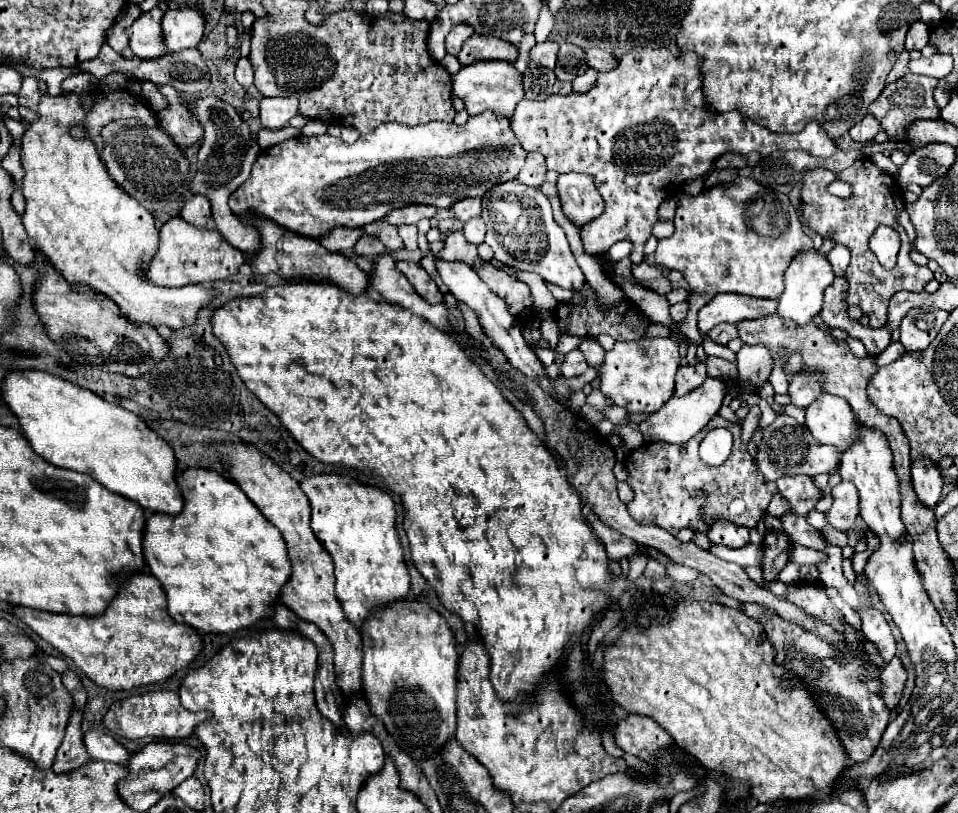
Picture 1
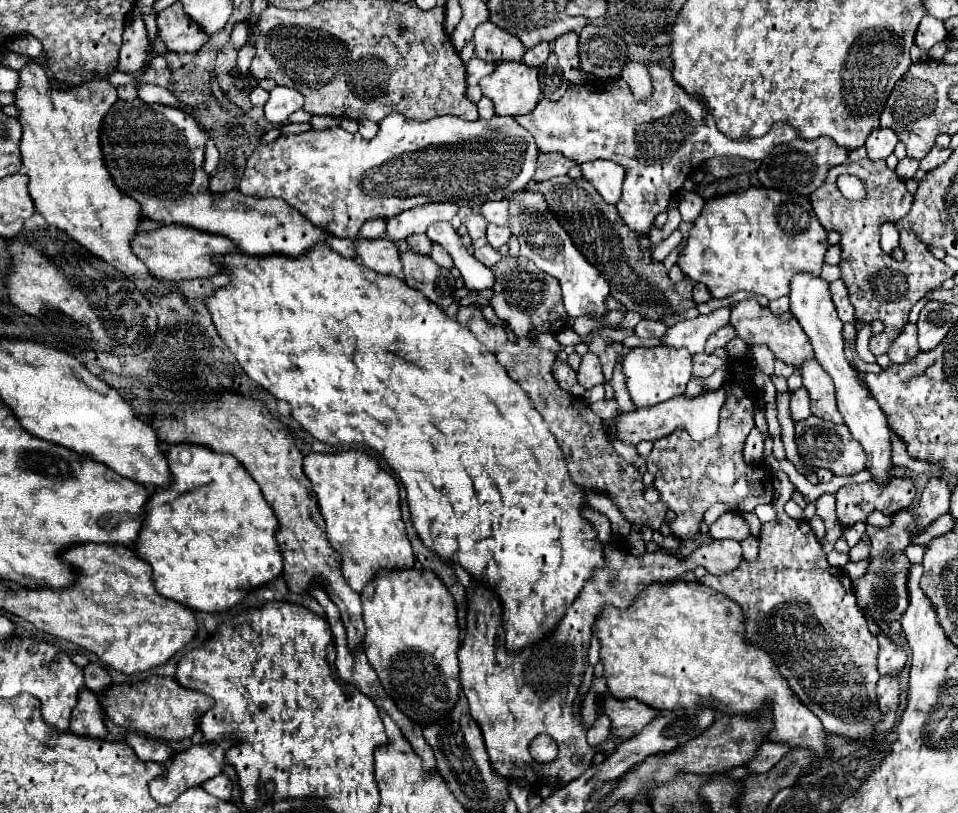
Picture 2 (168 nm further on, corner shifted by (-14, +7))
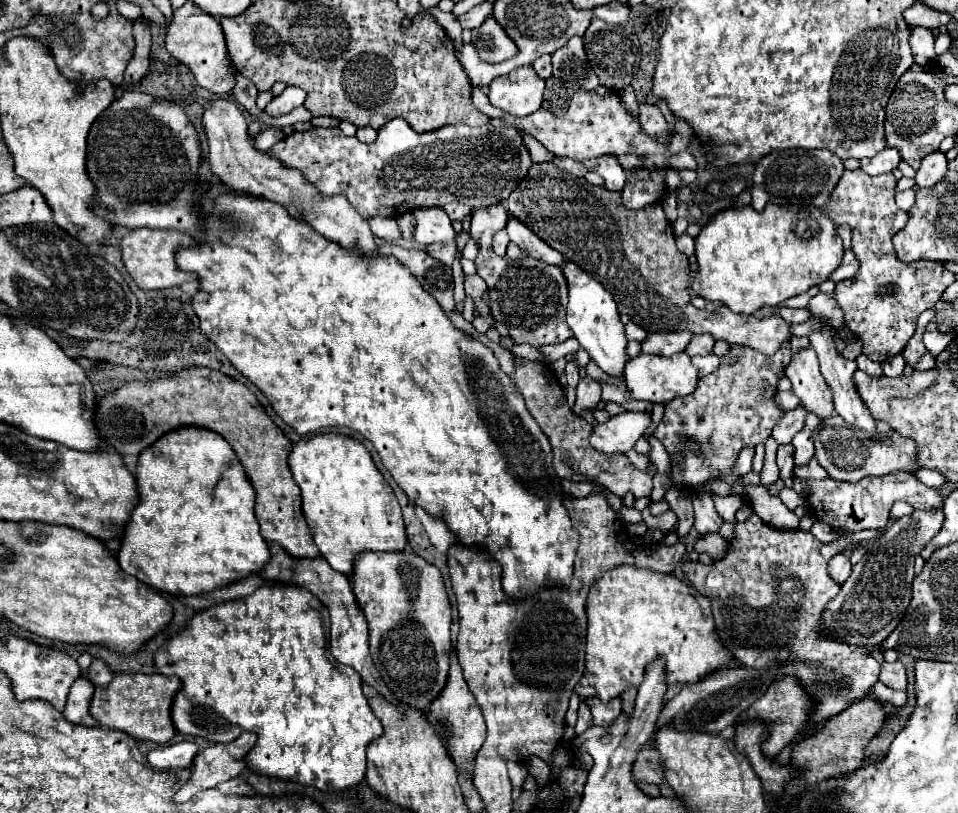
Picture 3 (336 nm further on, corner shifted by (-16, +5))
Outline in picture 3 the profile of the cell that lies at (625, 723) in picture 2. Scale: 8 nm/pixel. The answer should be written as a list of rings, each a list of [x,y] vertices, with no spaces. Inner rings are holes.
[[[592,697],[592,699],[586,699],[586,703],[590,705],[594,725],[600,725],[604,729],[608,729],[608,725],[612,725],[618,719],[620,711],[622,711],[622,701],[620,699],[612,699],[608,703],[602,703],[600,699]]]

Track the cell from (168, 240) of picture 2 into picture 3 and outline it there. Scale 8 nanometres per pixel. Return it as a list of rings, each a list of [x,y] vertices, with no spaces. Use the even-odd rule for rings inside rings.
[[[136,229],[124,235],[122,239],[122,261],[136,281],[140,289],[166,289],[174,285],[182,285],[186,281],[196,279],[196,273],[188,273],[178,269],[176,265],[176,251],[180,247],[192,247],[200,243],[198,239],[180,233],[180,231],[154,231],[154,229]]]

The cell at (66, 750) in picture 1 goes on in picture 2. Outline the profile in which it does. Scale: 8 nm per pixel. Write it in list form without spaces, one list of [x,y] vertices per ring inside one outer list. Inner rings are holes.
[[[82,689],[78,693],[78,703],[70,717],[70,731],[76,735],[86,735],[86,737],[96,737],[96,739],[106,737],[108,731],[104,725],[98,695],[94,691]]]

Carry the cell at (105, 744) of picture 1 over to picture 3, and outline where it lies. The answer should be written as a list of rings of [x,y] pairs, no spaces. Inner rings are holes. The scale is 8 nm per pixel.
[[[182,741],[176,745],[152,749],[152,751],[148,751],[146,759],[150,761],[150,765],[154,765],[158,769],[178,769],[178,767],[190,767],[196,751],[198,751],[196,743]]]

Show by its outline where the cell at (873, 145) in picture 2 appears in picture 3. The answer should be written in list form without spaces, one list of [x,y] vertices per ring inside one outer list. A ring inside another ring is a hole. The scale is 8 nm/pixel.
[[[888,145],[884,151],[876,153],[874,157],[864,157],[862,169],[868,175],[880,175],[880,173],[890,173],[892,169],[896,169],[898,163],[900,163],[900,151]]]

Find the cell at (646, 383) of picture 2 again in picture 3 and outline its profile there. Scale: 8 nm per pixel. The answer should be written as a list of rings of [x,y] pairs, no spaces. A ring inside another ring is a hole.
[[[640,353],[632,361],[628,361],[628,369],[624,371],[624,381],[634,399],[652,401],[652,403],[668,403],[676,397],[690,395],[696,389],[698,369],[692,365],[692,359],[686,353],[676,353],[672,357]]]

